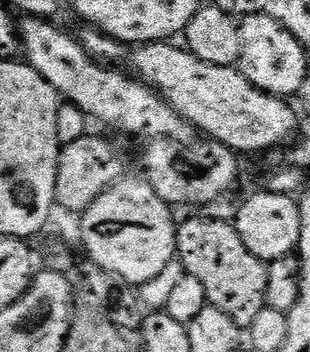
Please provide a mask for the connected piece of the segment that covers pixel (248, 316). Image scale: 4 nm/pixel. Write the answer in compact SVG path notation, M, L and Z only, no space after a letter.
M200 212L187 217L190 218L181 220L176 226L175 260L178 265L180 261L187 277L206 290L206 299L211 308L226 315L226 319L234 319L234 323L247 331L254 319L262 315L266 303L268 271L265 262L246 251L246 243L242 243L231 220L223 221L223 216Z

